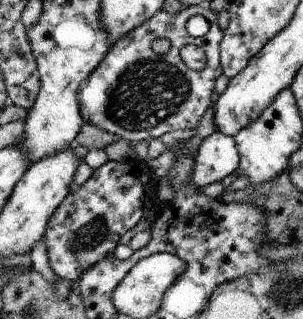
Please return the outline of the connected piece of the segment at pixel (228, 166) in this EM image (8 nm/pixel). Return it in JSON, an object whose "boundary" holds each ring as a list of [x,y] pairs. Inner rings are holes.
{"boundary":[[[215,131],[202,140],[197,151],[192,166],[192,182],[197,187],[221,182],[239,168],[239,153],[232,136]]]}

